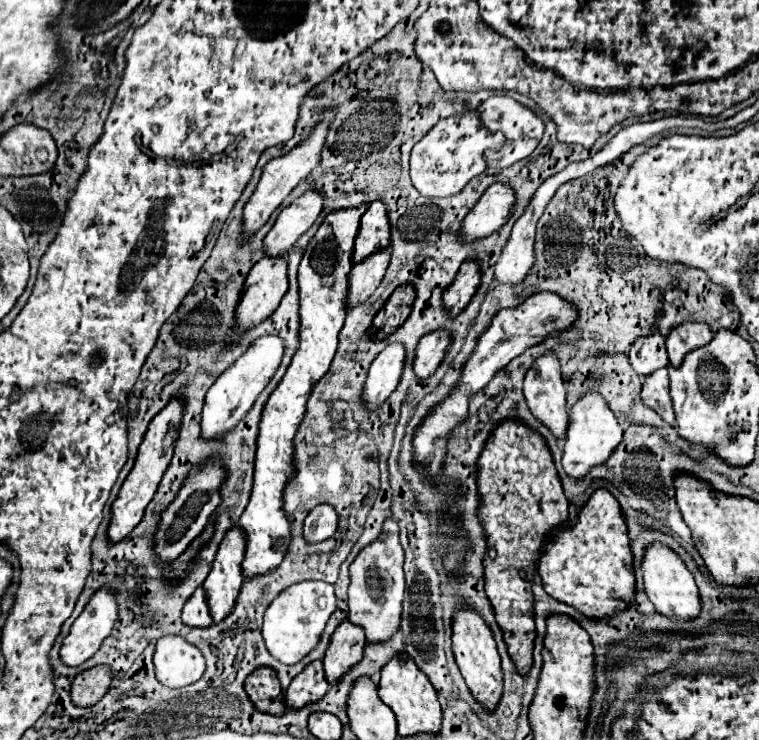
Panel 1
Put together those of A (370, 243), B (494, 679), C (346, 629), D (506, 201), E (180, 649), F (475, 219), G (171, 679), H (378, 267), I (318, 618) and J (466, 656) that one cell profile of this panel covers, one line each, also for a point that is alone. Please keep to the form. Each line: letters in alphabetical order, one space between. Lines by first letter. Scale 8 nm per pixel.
A
B J
C
D F
E G
H
I

